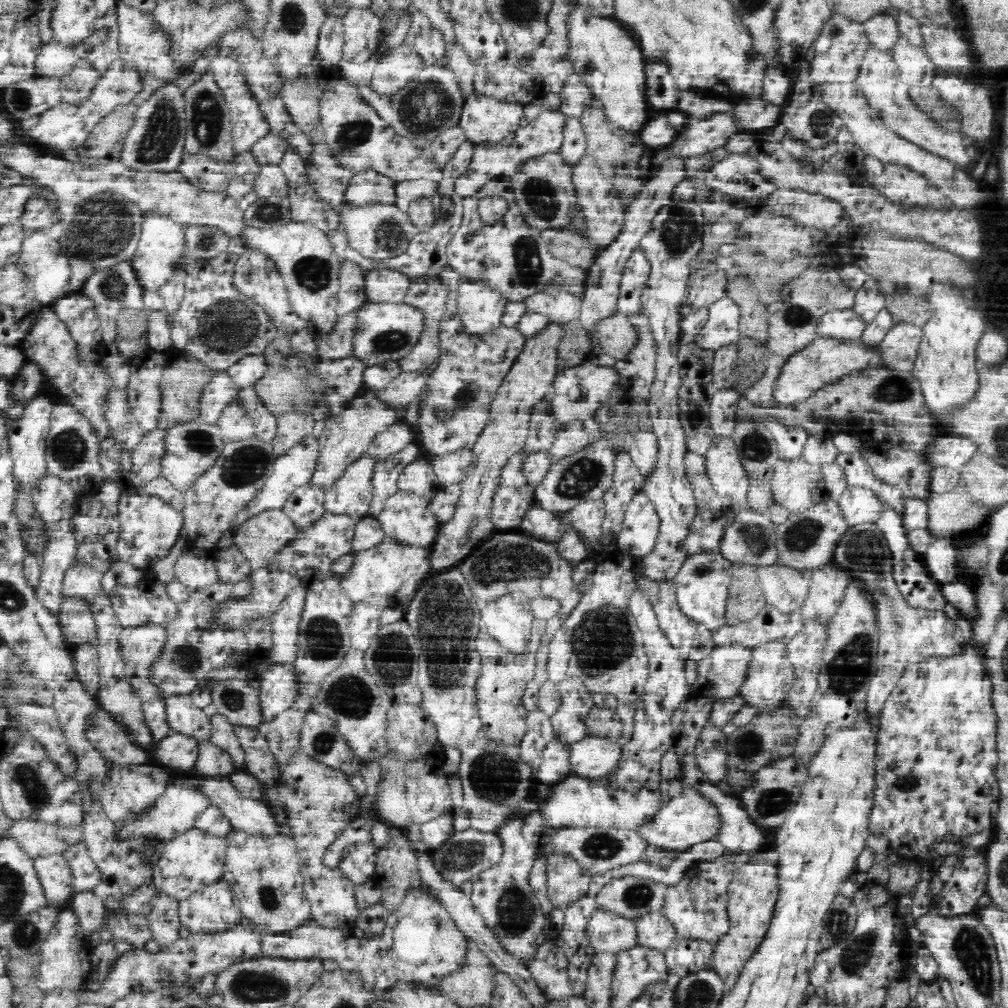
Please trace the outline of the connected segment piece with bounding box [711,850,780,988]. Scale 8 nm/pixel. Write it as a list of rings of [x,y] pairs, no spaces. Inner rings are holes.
[[[774,850],[756,852],[745,865],[736,867],[727,886],[727,916],[730,922],[728,932],[721,936],[715,945],[711,970],[724,980],[726,988],[740,974],[744,961],[756,950],[757,944],[768,932],[768,926],[774,912],[774,904],[779,890],[780,860]],[[752,886],[752,888],[742,888]]]

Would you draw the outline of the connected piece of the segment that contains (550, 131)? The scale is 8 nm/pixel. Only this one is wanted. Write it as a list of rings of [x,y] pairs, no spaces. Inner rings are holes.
[[[560,110],[545,111],[524,128],[521,127],[520,130],[516,130],[516,133],[507,142],[497,143],[492,142],[492,140],[483,140],[479,143],[472,142],[474,158],[472,158],[466,174],[456,180],[456,192],[462,198],[474,196],[484,184],[488,184],[490,180],[496,180],[496,176],[508,178],[510,175],[520,172],[523,163],[534,158],[534,156],[539,157],[542,154],[559,152],[563,139],[561,133],[563,120],[564,113]],[[502,146],[506,146],[506,148],[502,148]]]

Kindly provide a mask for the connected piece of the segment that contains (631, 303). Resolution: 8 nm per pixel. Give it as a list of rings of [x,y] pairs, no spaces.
[[[634,248],[624,261],[619,282],[617,313],[630,316],[641,309],[642,292],[652,274],[652,263],[644,248]]]

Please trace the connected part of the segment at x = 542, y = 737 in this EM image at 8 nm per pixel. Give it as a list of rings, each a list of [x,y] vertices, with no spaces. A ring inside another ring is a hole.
[[[528,711],[525,721],[525,732],[519,744],[519,759],[532,770],[537,769],[543,761],[543,750],[553,738],[551,717],[545,712]]]

